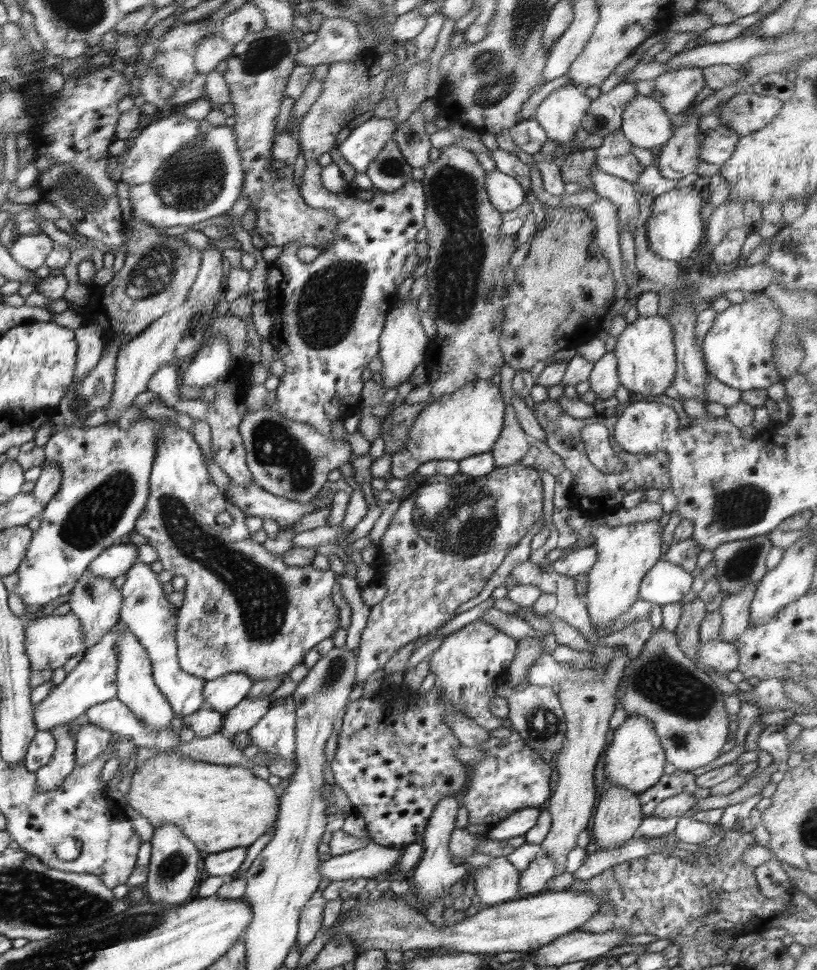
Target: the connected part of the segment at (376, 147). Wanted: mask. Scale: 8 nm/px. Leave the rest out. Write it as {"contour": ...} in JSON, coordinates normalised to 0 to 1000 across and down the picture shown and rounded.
{"contour":[[[455,121],[430,134],[430,138],[410,154],[409,159],[421,162],[436,177],[447,178],[450,170],[469,156],[476,144],[481,144],[485,128],[481,124]]]}

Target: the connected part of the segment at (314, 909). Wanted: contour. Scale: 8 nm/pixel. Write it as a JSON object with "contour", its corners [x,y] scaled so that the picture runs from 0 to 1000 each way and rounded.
{"contour":[[[387,919],[370,937],[364,962],[364,971],[368,981],[386,968],[394,957],[399,929],[395,920]]]}

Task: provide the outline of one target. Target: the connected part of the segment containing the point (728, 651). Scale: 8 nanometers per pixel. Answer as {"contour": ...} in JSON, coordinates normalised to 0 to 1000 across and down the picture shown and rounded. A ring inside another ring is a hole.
{"contour":[[[874,660],[859,662],[853,672],[854,680],[864,692],[882,693],[889,696],[903,689],[901,667],[891,661]]]}

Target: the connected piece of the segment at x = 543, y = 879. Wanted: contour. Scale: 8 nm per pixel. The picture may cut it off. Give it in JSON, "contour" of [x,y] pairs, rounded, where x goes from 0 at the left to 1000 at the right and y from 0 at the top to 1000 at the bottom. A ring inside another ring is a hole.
{"contour":[[[662,876],[646,892],[646,895],[636,899],[635,926],[654,924],[665,920],[670,909],[677,905],[678,898],[678,888]]]}

